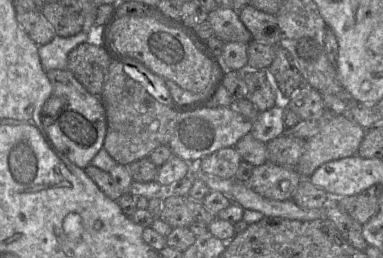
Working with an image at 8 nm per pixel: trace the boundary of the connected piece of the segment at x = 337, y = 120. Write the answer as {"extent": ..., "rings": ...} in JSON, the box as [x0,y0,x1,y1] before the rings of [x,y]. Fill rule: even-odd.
{"extent":[296,114,365,179],"rings":[[[343,114],[326,115],[324,125],[306,140],[296,171],[302,179],[309,179],[322,164],[357,154],[365,131]]]}

